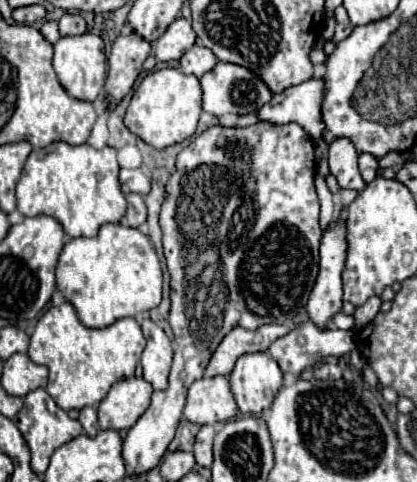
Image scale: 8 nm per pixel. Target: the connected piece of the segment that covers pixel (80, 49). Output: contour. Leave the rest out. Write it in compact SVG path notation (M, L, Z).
M84 33L74 37L60 37L54 45L54 71L58 75L58 81L72 97L82 101L94 101L106 81L106 55L100 35Z

